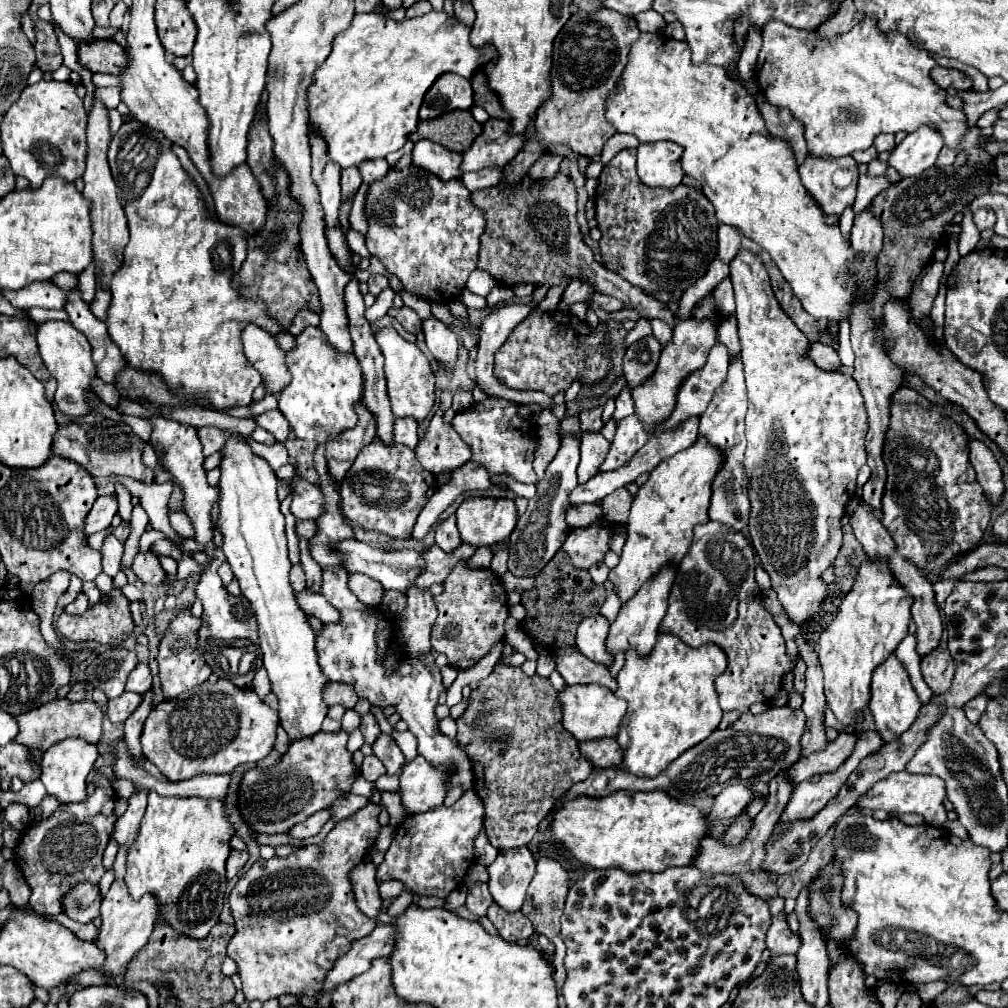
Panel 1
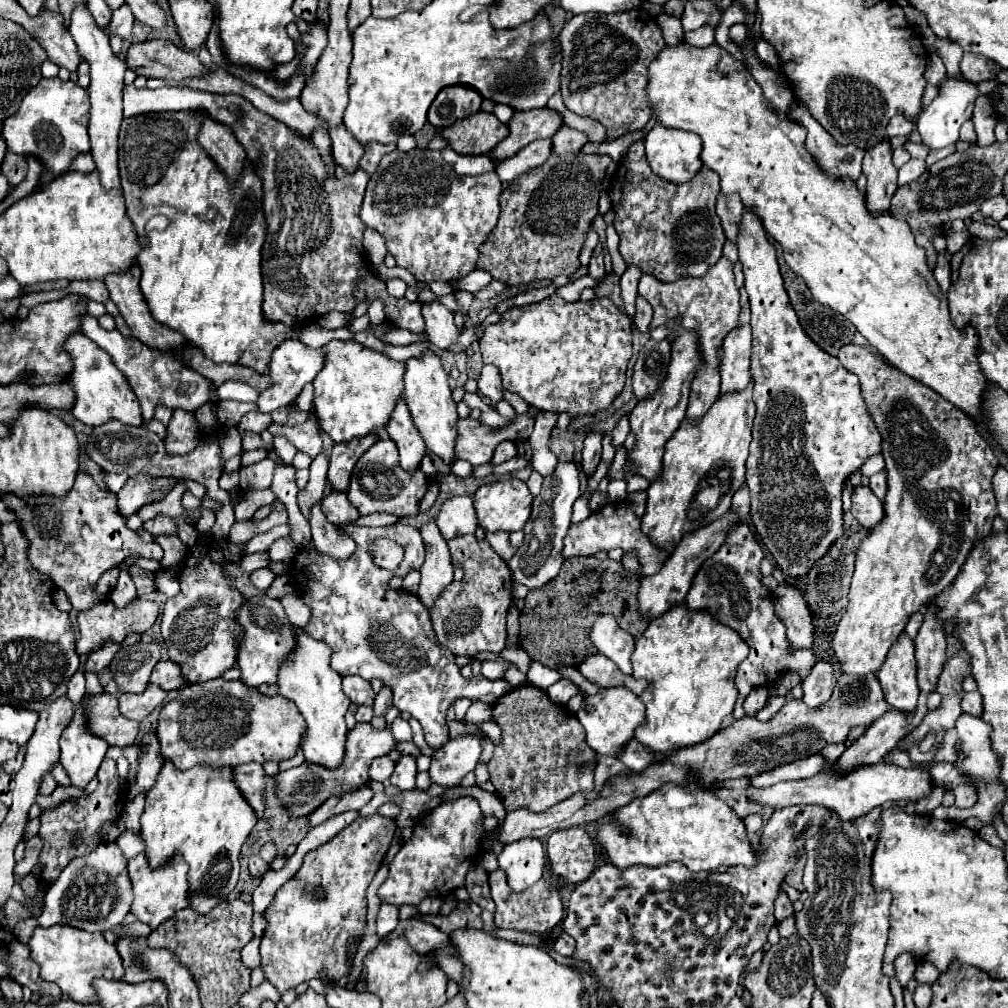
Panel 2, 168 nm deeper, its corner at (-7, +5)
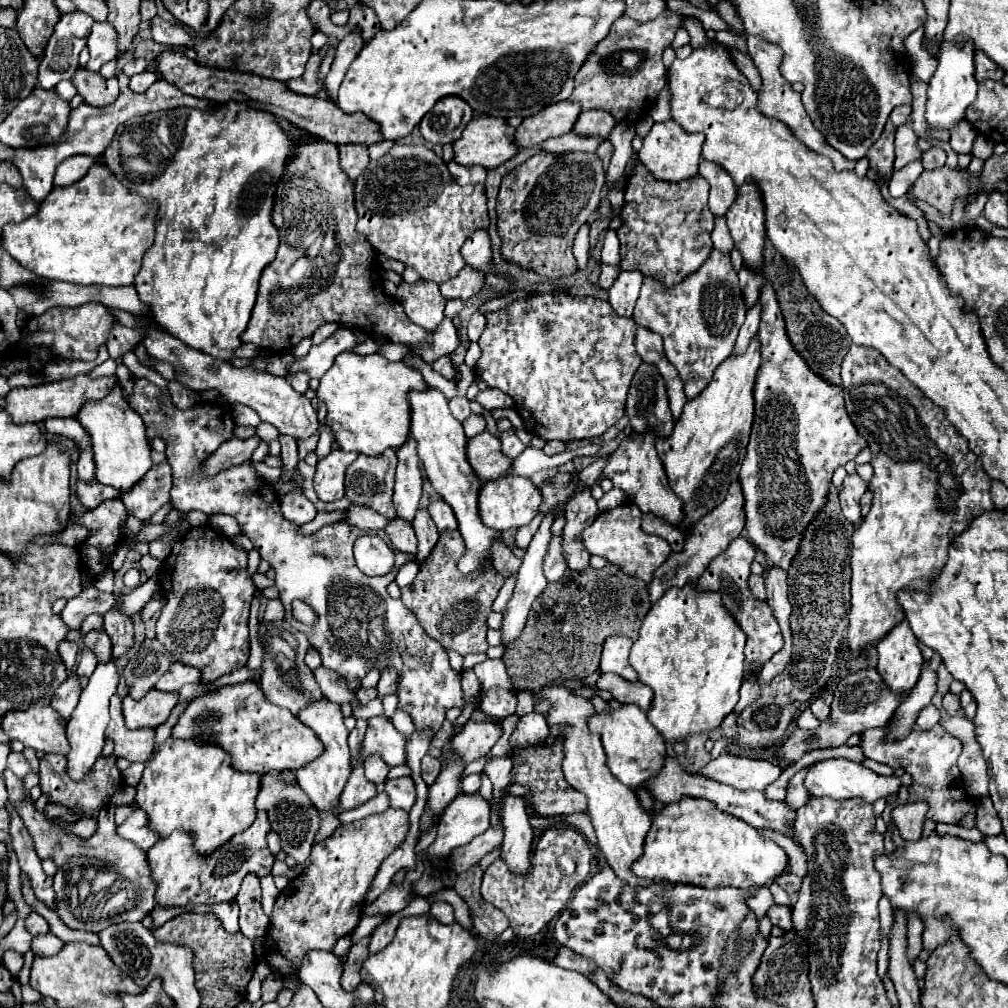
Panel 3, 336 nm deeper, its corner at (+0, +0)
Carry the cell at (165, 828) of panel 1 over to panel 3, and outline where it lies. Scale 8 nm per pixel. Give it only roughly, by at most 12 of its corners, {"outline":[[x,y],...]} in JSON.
{"outline":[[168,738],[136,802],[158,838],[210,856],[256,816],[260,774]]}

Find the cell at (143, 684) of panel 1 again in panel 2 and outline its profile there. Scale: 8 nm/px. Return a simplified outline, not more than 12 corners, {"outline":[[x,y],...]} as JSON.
{"outline":[[163,659],[151,673],[151,683],[165,691],[185,685],[181,667]]}

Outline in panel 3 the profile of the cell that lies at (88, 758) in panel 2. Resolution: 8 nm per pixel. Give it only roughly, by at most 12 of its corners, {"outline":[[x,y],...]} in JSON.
{"outline":[[114,662],[98,664],[66,724],[66,772],[80,782],[104,748]]}

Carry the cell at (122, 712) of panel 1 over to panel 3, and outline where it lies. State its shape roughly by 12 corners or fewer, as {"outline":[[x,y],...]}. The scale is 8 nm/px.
{"outline":[[150,690],[122,700],[128,728],[156,728],[176,706],[178,694]]}

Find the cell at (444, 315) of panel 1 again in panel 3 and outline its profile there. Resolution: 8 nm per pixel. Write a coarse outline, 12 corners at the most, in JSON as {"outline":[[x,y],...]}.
{"outline":[[594,296],[486,314],[474,372],[532,436],[622,418],[636,322]]}

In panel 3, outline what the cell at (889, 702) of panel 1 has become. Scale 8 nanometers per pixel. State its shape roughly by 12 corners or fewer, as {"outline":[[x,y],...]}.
{"outline":[[908,622],[878,644],[878,674],[894,694],[918,682],[924,658]]}

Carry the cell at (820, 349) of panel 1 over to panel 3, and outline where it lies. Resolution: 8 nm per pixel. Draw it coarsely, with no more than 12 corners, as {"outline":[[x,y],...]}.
{"outline":[[878,350],[842,360],[872,450],[848,648],[904,620],[996,510],[944,410]]}

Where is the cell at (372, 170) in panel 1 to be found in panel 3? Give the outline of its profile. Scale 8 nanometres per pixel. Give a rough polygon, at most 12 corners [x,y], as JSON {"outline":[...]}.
{"outline":[[342,144],[340,164],[356,180],[368,166],[366,144]]}

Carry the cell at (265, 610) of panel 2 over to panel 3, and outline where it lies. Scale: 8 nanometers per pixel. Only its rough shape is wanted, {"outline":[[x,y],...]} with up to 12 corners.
{"outline":[[260,620],[260,686],[292,714],[320,698],[304,634]]}

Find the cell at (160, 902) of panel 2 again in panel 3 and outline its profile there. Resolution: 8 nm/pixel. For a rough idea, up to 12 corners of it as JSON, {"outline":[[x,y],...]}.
{"outline":[[268,816],[208,862],[188,834],[146,854],[156,906],[234,900],[244,874],[262,878],[274,856]]}

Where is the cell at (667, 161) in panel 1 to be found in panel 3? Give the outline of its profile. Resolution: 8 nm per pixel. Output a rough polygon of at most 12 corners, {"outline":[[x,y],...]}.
{"outline":[[654,124],[640,162],[656,180],[698,174],[702,134]]}

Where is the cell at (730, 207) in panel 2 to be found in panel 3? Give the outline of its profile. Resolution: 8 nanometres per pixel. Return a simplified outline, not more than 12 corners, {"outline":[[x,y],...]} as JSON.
{"outline":[[700,162],[710,184],[710,212],[724,216],[736,198],[732,178],[720,166]]}

